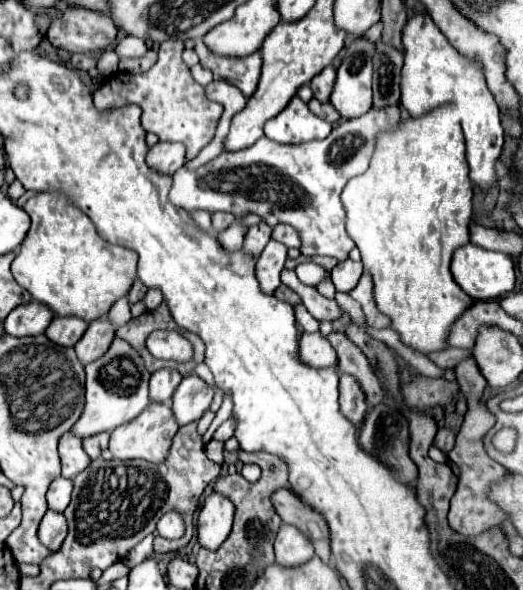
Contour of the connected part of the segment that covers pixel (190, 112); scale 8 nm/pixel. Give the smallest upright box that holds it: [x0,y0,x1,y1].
[94,40,224,160]

